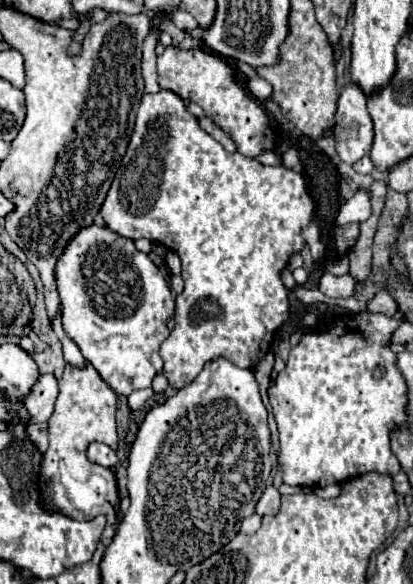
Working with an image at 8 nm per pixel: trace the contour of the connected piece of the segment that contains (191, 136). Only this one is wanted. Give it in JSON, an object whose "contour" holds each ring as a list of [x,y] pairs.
{"contour":[[[159,90],[155,94],[143,94],[143,100],[139,104],[137,110],[137,120],[135,120],[135,130],[129,142],[129,148],[123,156],[121,168],[117,170],[111,190],[101,206],[101,216],[105,220],[105,226],[111,228],[111,232],[137,240],[137,238],[147,238],[147,240],[157,240],[161,242],[165,248],[173,250],[179,254],[181,264],[183,264],[183,280],[185,280],[185,290],[175,298],[175,328],[171,330],[169,338],[163,342],[161,346],[161,358],[165,362],[163,374],[167,376],[169,384],[173,390],[181,390],[187,384],[191,384],[191,380],[195,380],[195,376],[199,376],[199,372],[203,370],[203,366],[211,360],[217,358],[227,358],[231,360],[235,366],[239,368],[251,368],[255,370],[257,362],[267,354],[271,338],[275,334],[275,330],[289,320],[289,292],[281,282],[281,272],[287,266],[287,260],[295,254],[301,252],[305,248],[305,240],[303,240],[303,228],[307,228],[307,224],[315,222],[315,204],[307,192],[307,182],[303,178],[303,174],[285,168],[283,164],[279,166],[265,166],[255,158],[247,158],[239,152],[227,152],[213,136],[209,136],[197,122],[197,118],[187,110],[185,100],[181,96],[175,96],[175,92],[171,90]]]}

